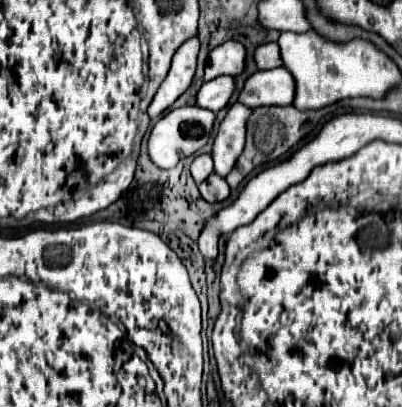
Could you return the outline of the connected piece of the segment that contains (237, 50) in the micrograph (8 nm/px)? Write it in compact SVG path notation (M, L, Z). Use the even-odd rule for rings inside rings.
M224 41L222 45L216 45L210 51L206 67L204 67L204 81L210 81L220 75L242 73L244 57L246 57L246 49L238 41Z

